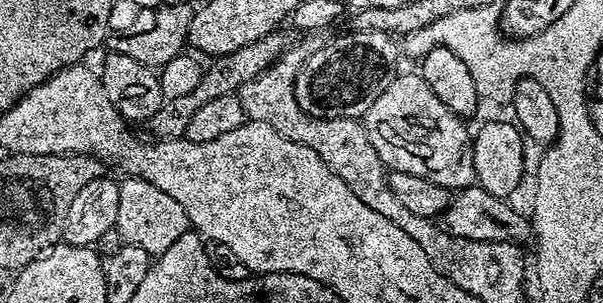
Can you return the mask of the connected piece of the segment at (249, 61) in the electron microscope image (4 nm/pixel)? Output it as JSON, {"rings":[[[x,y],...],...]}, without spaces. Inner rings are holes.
{"rings":[[[281,30],[271,32],[263,38],[251,42],[251,46],[243,46],[231,54],[212,57],[208,61],[209,64],[204,65],[203,78],[199,78],[199,83],[187,93],[187,98],[175,98],[161,103],[155,117],[158,132],[156,135],[166,140],[182,139],[187,126],[191,123],[191,117],[199,111],[199,106],[204,106],[206,102],[212,102],[214,98],[240,93],[241,88],[247,86],[247,82],[251,82],[251,78],[259,78],[259,74],[263,74],[263,70],[271,67],[289,47],[290,37],[285,37],[283,33],[284,31]]]}

